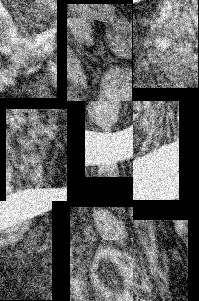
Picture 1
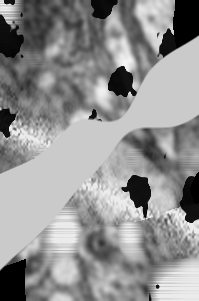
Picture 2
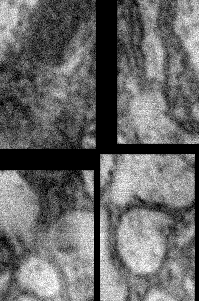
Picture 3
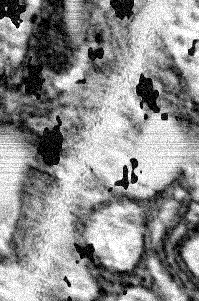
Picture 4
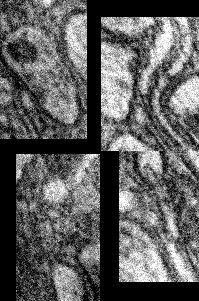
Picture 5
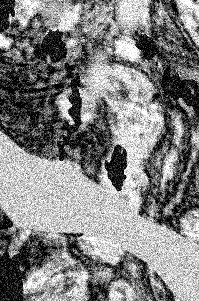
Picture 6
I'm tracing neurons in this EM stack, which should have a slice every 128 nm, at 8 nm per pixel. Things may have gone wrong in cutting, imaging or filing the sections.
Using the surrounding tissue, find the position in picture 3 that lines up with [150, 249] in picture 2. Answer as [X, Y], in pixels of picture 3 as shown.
[112, 218]

